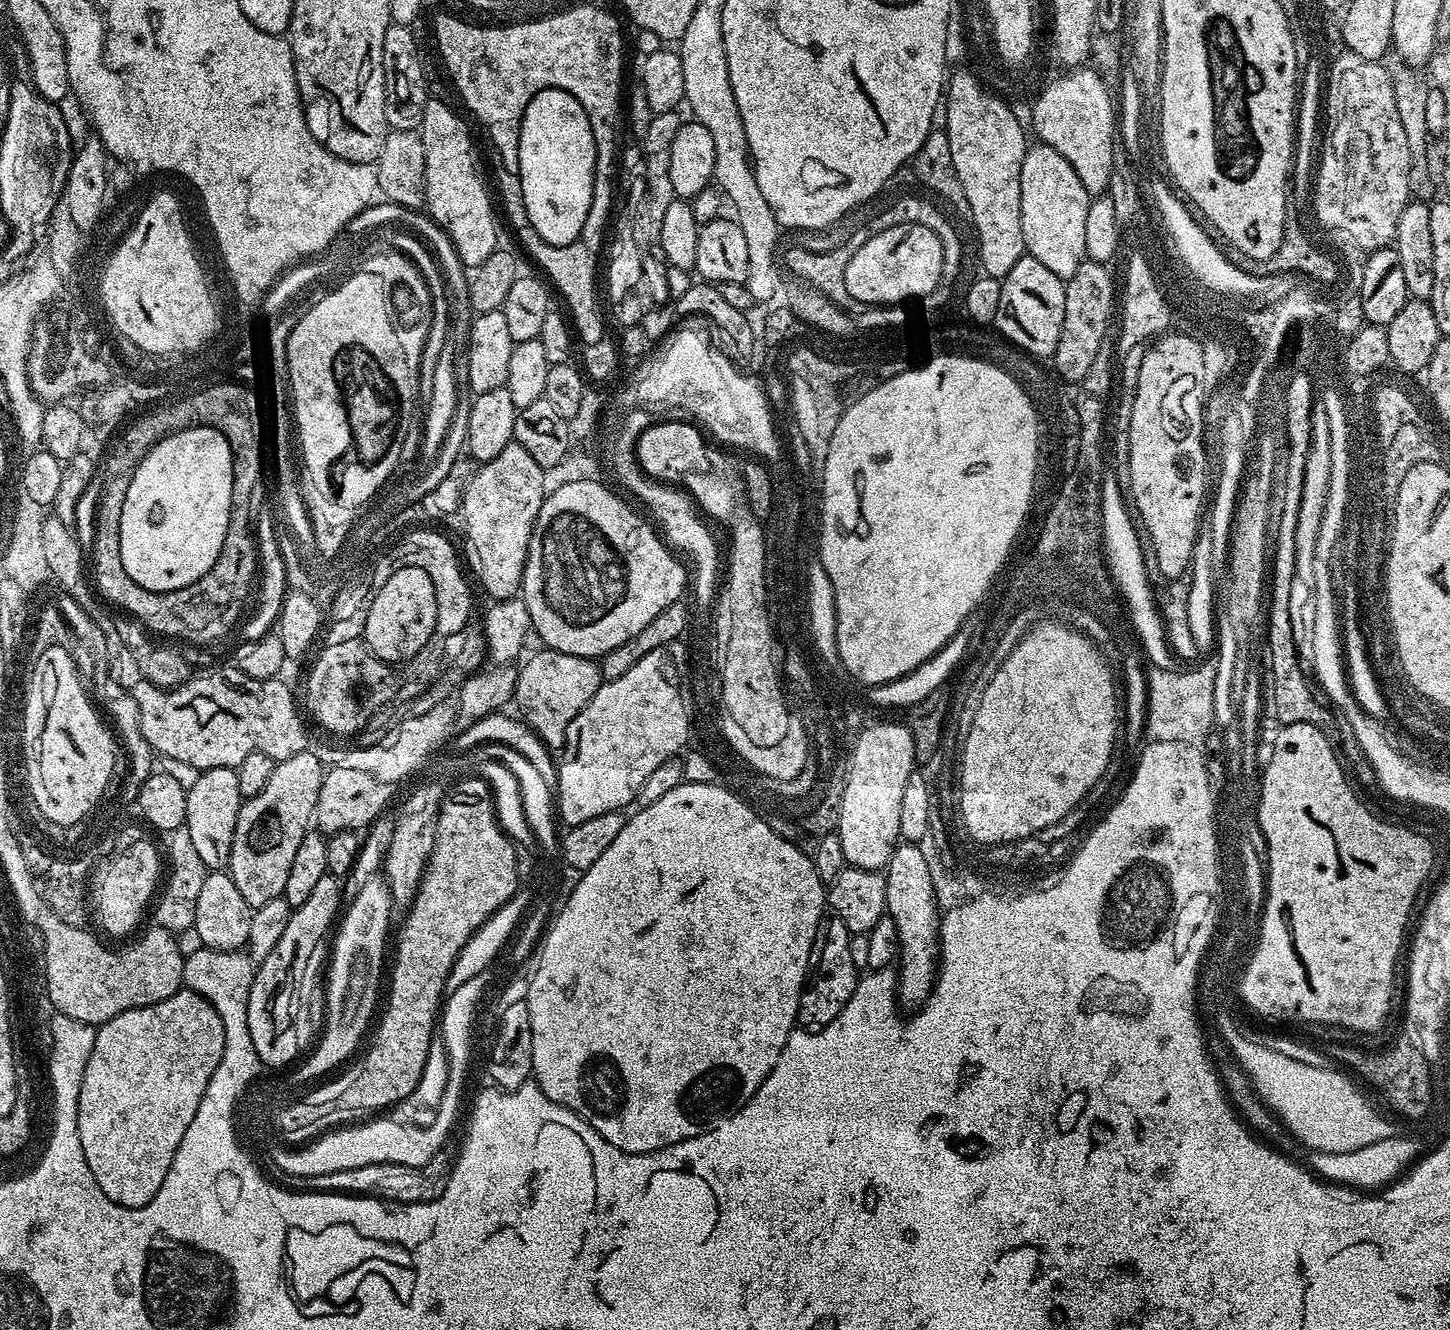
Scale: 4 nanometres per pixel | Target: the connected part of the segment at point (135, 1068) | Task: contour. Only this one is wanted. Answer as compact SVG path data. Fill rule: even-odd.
M187 990L175 992L170 998L157 1004L126 1010L97 1027L94 1050L90 1050L90 1062L86 1062L80 1087L78 1114L74 1117L74 1124L76 1124L74 1136L82 1142L82 1154L86 1166L90 1166L90 1174L94 1174L94 1182L102 1186L102 1194L106 1194L106 1198L110 1198L121 1208L144 1208L152 1201L154 1194L160 1192L162 1182L168 1177L168 1171L175 1165L178 1146L184 1143L186 1130L192 1128L194 1114L200 1112L202 1094L206 1094L206 1085L218 1070L218 1061L222 1058L222 1046L225 1042L226 1034L222 1030L222 1018L218 1018L218 1010L214 1010L214 1006L210 1006L210 1002L206 1002L204 996Z

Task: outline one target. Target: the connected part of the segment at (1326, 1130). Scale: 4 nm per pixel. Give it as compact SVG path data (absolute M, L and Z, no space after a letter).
M1222 1015L1218 1020L1218 1031L1228 1044L1232 1054L1241 1068L1252 1080L1256 1092L1272 1112L1276 1113L1283 1127L1288 1129L1306 1146L1318 1151L1335 1156L1338 1153L1358 1150L1364 1146L1378 1143L1396 1134L1396 1128L1384 1118L1362 1094L1361 1090L1350 1080L1349 1075L1343 1071L1336 1072L1328 1066L1314 1066L1292 1060L1284 1054L1269 1050L1244 1038L1241 1029L1235 1026L1228 1015Z

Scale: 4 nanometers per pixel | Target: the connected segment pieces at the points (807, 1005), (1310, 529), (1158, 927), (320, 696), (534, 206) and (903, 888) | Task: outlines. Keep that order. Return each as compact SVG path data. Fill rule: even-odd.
M826 914L818 922L818 930L814 934L814 942L810 946L808 959L808 975L804 978L804 988L800 992L800 1005L796 1011L796 1022L801 1029L818 1032L824 1029L850 1002L850 994L854 994L858 969L850 959L850 933L842 918Z
M1320 398L1312 404L1310 414L1310 448L1306 457L1305 477L1302 483L1301 504L1297 508L1297 526L1294 527L1294 578L1290 578L1290 627L1294 629L1294 646L1298 650L1298 658L1302 670L1315 673L1314 666L1314 608L1317 593L1314 591L1316 575L1316 547L1318 546L1318 530L1322 530L1322 514L1326 514L1326 498L1330 494L1330 464L1334 455L1330 452L1330 417Z
M1132 860L1112 876L1112 884L1108 884L1104 900L1100 900L1100 940L1104 940L1104 948L1112 948L1112 952L1144 952L1156 940L1164 940L1164 932L1172 932L1172 924L1176 924L1176 892L1172 892L1172 876L1168 876L1164 864L1168 860Z
M363 639L340 640L337 644L328 644L320 652L320 657L312 664L308 672L308 708L312 716L328 732L336 736L348 736L359 728L368 728L373 716L381 711L379 709L386 704L392 704L398 678L392 673L393 669L385 661L373 654Z
M544 89L531 98L521 119L521 138L518 142L518 162L522 198L530 226L547 244L556 248L566 246L580 237L586 214L592 205L592 183L596 173L596 136L590 126L590 118L577 98L566 90Z
M897 843L896 849L888 860L886 869L886 898L888 899L887 915L891 916L898 930L898 1000L901 1005L923 1005L935 985L938 975L938 905L935 891L931 886L930 871L926 866L919 843Z

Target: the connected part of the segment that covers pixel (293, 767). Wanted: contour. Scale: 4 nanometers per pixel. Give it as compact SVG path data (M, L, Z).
M312 750L299 752L279 761L274 774L270 774L270 782L266 782L266 786L262 786L258 794L247 797L241 803L226 871L231 876L234 886L238 886L242 898L246 898L252 909L266 906L266 902L283 896L286 890L286 877L290 875L290 866L294 863L294 853L298 851L298 845L301 844L304 835L310 831L310 825L316 815L316 803L322 790L325 771L325 765L320 765L319 758Z

